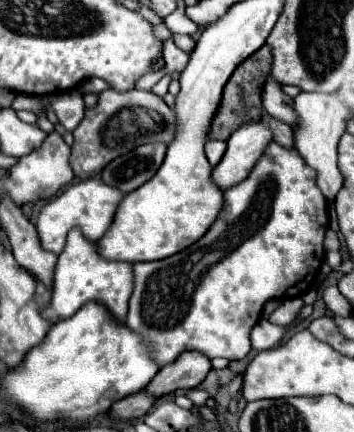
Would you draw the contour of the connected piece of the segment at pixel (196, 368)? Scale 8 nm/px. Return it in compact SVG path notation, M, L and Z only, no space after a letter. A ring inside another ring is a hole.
M184 352L176 362L160 368L158 374L144 386L144 392L154 392L162 398L176 390L196 388L212 370L210 360L200 352Z

